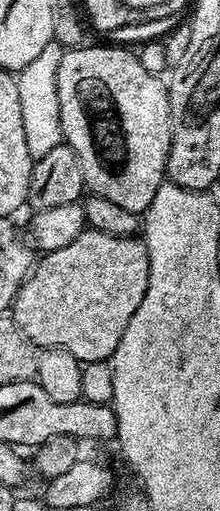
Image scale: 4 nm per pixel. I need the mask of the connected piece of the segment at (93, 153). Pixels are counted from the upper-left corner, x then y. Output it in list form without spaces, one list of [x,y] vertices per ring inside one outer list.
[[[88,46],[65,50],[62,65],[58,65],[58,109],[64,142],[74,149],[78,165],[82,165],[85,188],[91,194],[106,197],[122,209],[143,213],[166,182],[172,132],[168,85],[160,75],[142,66],[139,54],[131,55],[124,47]]]

